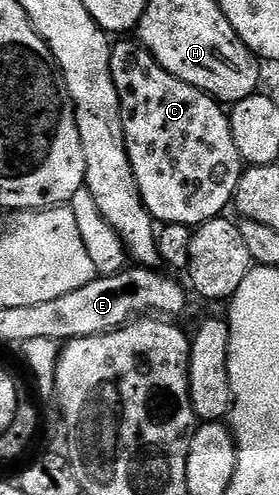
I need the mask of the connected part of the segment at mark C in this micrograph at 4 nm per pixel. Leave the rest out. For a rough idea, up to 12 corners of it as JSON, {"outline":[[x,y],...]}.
{"outline":[[137,42],[110,69],[155,221],[231,207],[244,171],[227,109]]}

